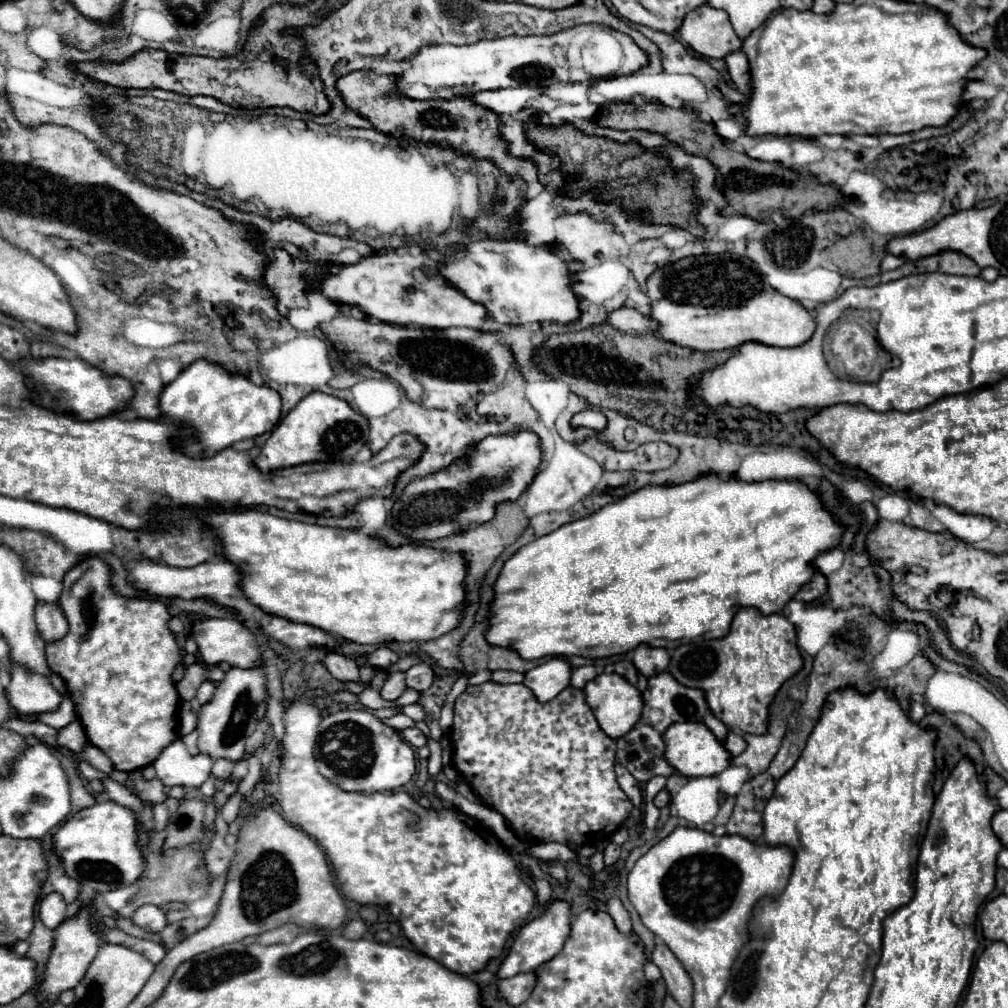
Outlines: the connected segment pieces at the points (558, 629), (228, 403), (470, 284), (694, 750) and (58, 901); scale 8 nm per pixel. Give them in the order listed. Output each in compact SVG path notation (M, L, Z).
M705 474L705 476L699 476L697 480L691 480L691 482L683 482L683 484L665 484L665 486L643 486L641 490L625 496L623 500L619 502L611 502L607 506L603 506L599 512L587 516L587 518L581 518L581 520L575 520L571 524L565 524L563 528L557 528L555 532L547 534L547 536L541 536L539 540L533 540L531 544L523 546L517 550L517 554L513 558L509 558L495 582L495 602L491 606L491 612L493 612L493 618L491 618L491 630L487 632L487 642L489 644L495 644L495 646L511 646L515 650L519 650L519 654L525 658L525 660L539 660L543 656L585 656L585 658L609 658L609 656L617 656L617 654L625 654L629 650L635 650L639 644L649 644L649 646L659 646L659 648L677 648L679 644L689 644L691 640L711 640L711 638L723 638L727 632L729 632L729 626L731 626L731 620L735 618L737 614L737 606L755 606L759 608L763 614L775 614L775 612L781 612L787 602L805 586L811 582L811 578L815 576L817 568L815 568L815 560L833 550L839 542L841 542L841 536L845 532L845 526L837 524L835 516L825 510L823 506L823 500L817 492L813 492L807 484L799 482L799 480L763 480L763 482L743 482L739 480L737 476L731 476L731 478L721 478L721 476L715 476L715 474Z
M195 360L177 376L177 380L167 384L161 392L159 406L167 418L175 418L181 424L187 424L193 428L193 436L191 436L191 444L187 444L187 452L195 452L195 456L213 456L215 452L231 446L233 442L255 438L271 430L281 418L281 396L277 390L265 384L257 386L249 380L249 376L229 372L223 364L209 362L209 360Z
M479 240L467 244L463 250L451 250L439 266L439 274L447 276L455 288L463 290L467 298L479 300L491 312L491 318L499 324L531 324L531 322L557 322L557 324L575 324L581 318L579 296L573 292L573 274L569 264L559 258L555 252L543 252L519 240Z
M683 722L683 724L671 724L665 732L665 756L667 762L681 772L683 776L695 778L695 776L717 776L731 764L731 754L729 750L721 744L721 740L705 726L699 722Z
M53 892L41 900L39 918L47 928L55 930L65 920L65 910L67 910L67 902L63 900L61 894Z

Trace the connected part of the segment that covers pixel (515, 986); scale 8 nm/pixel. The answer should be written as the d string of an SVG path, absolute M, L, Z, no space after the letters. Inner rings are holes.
M521 972L513 978L499 980L499 992L509 1004L519 1006L523 1004L523 1000L527 1000L527 996L531 996L535 984L537 984L535 972Z

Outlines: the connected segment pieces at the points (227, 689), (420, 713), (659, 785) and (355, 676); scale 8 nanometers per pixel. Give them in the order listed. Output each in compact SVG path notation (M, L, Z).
M263 666L253 668L229 668L225 678L219 682L215 696L209 704L201 706L199 712L199 750L211 758L241 760L245 754L245 740L257 728L257 722L265 716L267 710L267 676Z
M419 703L397 707L397 709L399 712L409 716L415 721L423 721L427 717L427 713Z
M653 776L653 778L645 784L645 788L643 788L645 802L653 802L655 794L657 794L659 790L663 790L663 788L665 788L665 782L667 782L667 778L665 778L665 776Z
M327 650L323 664L331 672L331 676L337 678L337 680L341 680L341 682L355 680L355 682L359 682L359 668L357 668L357 664L351 658L343 656L341 652Z

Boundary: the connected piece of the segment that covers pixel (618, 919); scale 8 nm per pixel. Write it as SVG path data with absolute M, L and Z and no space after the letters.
M613 896L613 898L607 902L607 912L609 912L611 918L615 920L619 932L627 934L627 932L631 930L631 916L629 916L629 912L625 910L623 902L621 902L617 896Z

